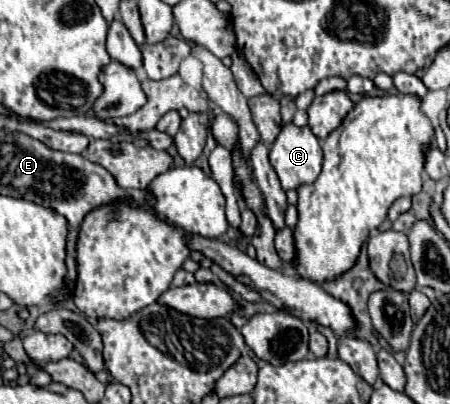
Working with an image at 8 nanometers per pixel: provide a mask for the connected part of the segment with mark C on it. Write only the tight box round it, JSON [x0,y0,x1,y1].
[269,122,323,190]

